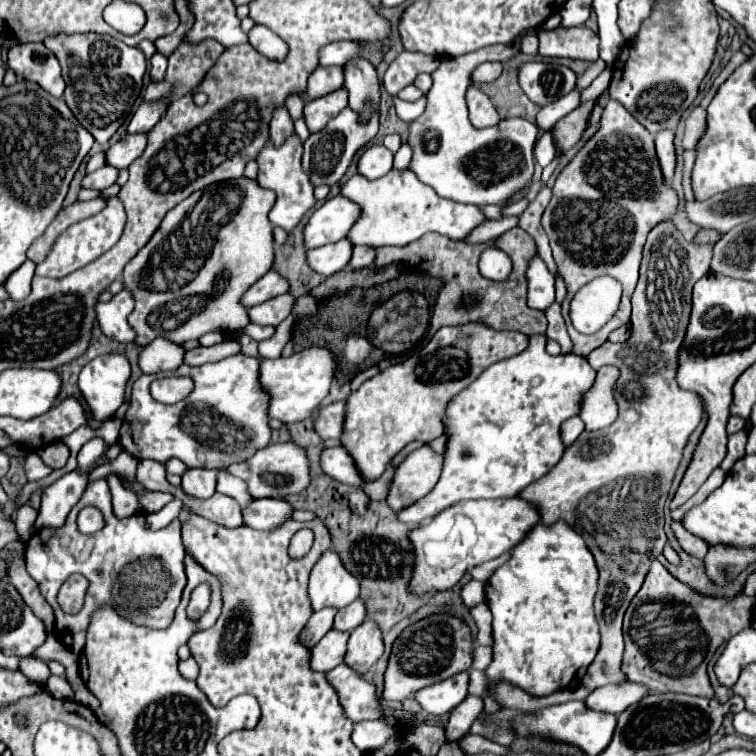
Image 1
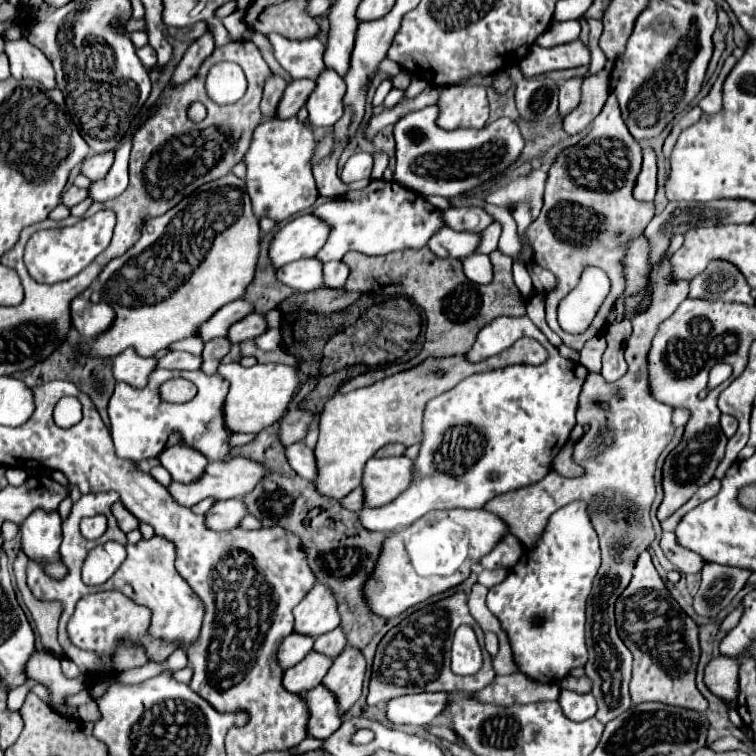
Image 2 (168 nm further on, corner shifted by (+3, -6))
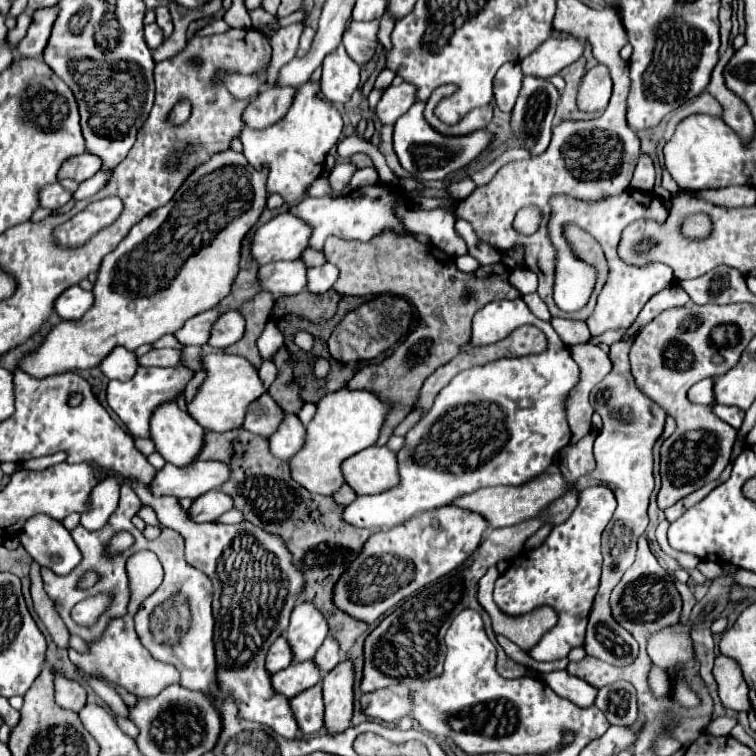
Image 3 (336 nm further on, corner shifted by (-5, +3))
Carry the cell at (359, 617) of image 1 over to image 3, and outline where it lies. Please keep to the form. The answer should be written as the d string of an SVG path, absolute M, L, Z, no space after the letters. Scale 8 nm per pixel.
M328 636L324 644L318 648L314 662L320 666L322 672L330 672L340 662L340 644L336 644L334 636Z

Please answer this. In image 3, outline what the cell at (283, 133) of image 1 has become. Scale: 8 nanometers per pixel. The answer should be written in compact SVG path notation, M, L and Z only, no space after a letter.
M292 24L286 28L280 28L272 38L272 62L268 66L268 86L276 86L276 76L280 72L280 68L284 64L288 64L294 56L296 56L296 48L298 48L298 38L302 34L304 24Z

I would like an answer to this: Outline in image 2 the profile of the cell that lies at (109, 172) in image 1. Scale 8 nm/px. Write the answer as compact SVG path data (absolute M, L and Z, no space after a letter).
M70 187L62 193L60 203L66 207L74 207L76 203L80 203L82 199L86 199L86 189L78 189L78 187Z

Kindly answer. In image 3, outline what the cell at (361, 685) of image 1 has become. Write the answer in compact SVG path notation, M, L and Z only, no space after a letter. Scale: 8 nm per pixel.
M320 684L296 694L290 700L290 706L294 710L296 722L300 726L300 732L310 736L322 730L324 726L324 700L322 700L322 688Z

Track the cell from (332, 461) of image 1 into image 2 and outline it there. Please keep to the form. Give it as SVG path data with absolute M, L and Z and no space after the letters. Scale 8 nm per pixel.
M296 441L292 445L288 445L288 449L284 449L284 455L290 463L290 467L304 479L312 481L312 477L316 475L316 461L312 457L312 449L306 447L306 443Z

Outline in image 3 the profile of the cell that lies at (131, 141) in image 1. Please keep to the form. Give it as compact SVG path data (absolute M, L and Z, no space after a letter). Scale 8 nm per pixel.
M84 152L80 156L72 156L68 158L62 168L60 168L60 180L62 178L72 178L72 180L78 180L78 182L84 182L88 178L92 178L98 170L102 168L100 164L100 158L98 156L92 156L90 152Z

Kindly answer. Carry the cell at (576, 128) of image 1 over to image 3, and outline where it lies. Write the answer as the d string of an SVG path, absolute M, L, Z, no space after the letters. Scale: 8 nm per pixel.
M598 64L584 74L576 104L582 112L600 112L608 106L610 94L612 94L610 70L602 64Z

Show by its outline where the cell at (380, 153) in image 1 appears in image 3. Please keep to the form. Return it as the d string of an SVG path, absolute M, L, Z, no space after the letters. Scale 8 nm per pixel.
M350 162L348 164L338 164L332 170L332 174L330 174L330 186L332 186L332 190L338 194L342 188L346 188L356 170L358 170L356 164L350 164Z

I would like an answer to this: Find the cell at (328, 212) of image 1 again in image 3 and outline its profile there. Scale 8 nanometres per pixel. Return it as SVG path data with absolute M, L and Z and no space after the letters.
M290 212L278 214L256 230L252 238L252 256L258 264L300 258L308 248L310 236L312 230L304 220Z

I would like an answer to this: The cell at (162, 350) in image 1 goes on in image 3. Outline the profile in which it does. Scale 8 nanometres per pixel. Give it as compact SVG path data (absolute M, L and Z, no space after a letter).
M114 348L110 352L110 356L100 364L100 368L110 380L128 380L138 370L136 360L138 360L138 356L134 352L126 350L126 348Z

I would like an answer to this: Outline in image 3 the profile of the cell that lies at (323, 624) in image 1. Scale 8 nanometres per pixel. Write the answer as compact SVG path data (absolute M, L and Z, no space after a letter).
M280 636L270 652L268 652L268 658L266 658L266 670L268 672L278 672L278 670L284 670L292 664L292 648L288 648L288 640L284 640L284 636Z

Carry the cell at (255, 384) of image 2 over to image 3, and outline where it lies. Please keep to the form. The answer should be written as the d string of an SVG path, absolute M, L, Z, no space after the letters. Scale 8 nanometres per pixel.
M208 354L202 358L206 380L200 384L194 400L188 404L188 412L192 418L204 428L212 432L226 432L240 428L244 422L244 412L248 412L248 404L258 400L266 388L262 378L258 376L258 368L240 356L230 354Z

